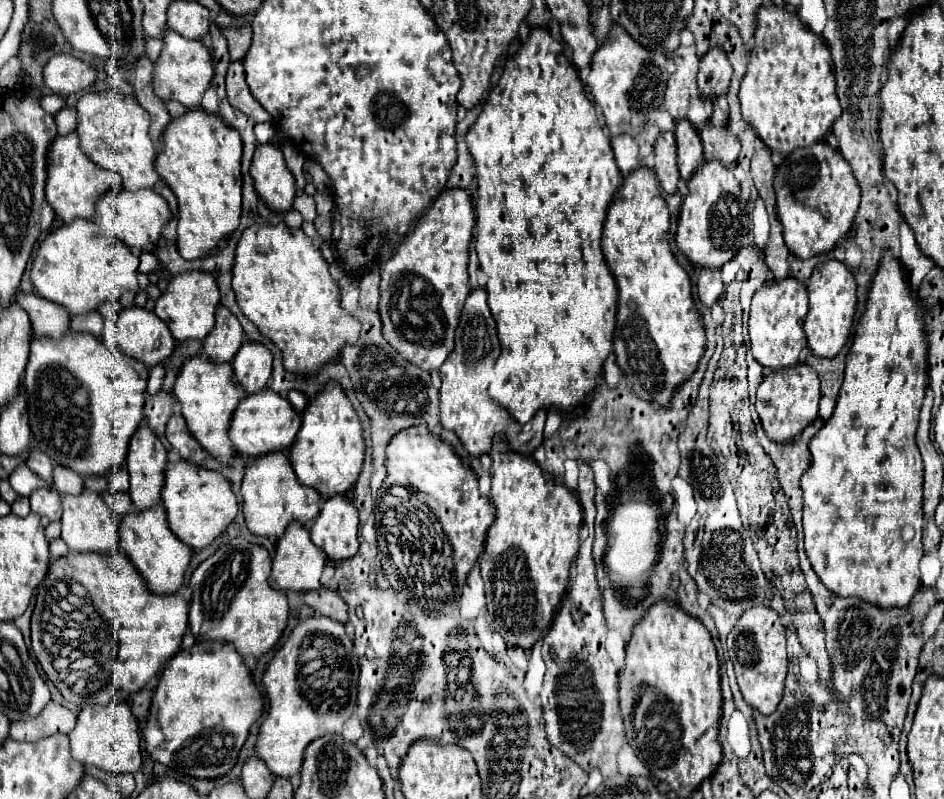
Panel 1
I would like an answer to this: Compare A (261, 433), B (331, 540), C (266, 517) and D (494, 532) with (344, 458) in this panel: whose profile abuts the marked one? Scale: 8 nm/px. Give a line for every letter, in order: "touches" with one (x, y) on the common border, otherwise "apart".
A: touches (297, 432)
B: touches (334, 496)
C: touches (299, 480)
D: apart

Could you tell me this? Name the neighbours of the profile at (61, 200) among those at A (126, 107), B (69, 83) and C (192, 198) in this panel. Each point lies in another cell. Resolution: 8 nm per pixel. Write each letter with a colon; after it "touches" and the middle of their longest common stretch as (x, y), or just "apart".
A: touches (95, 162)
B: apart
C: apart

